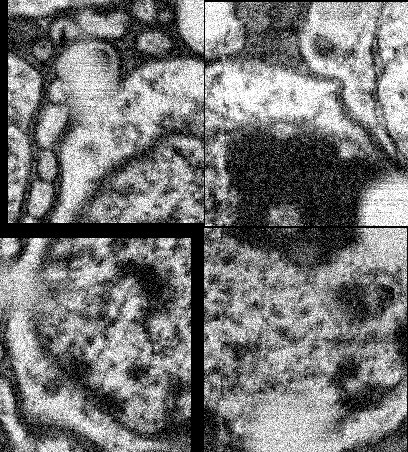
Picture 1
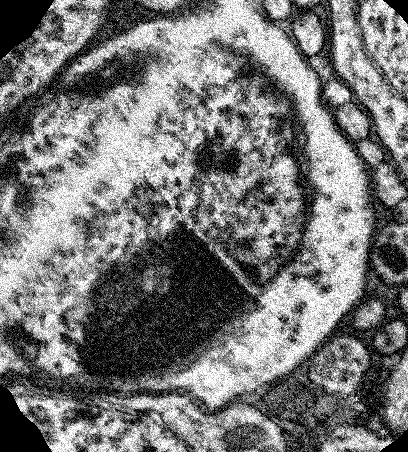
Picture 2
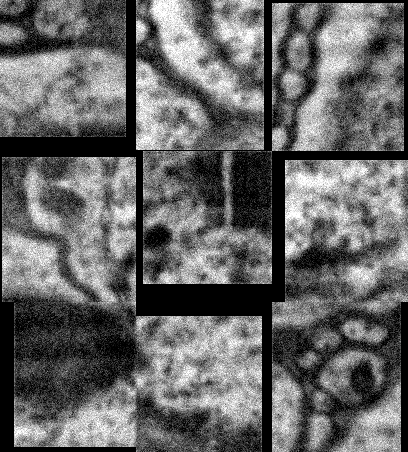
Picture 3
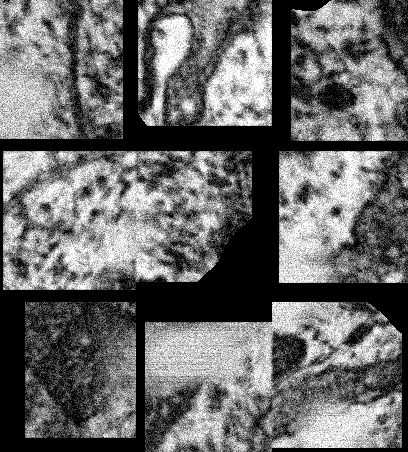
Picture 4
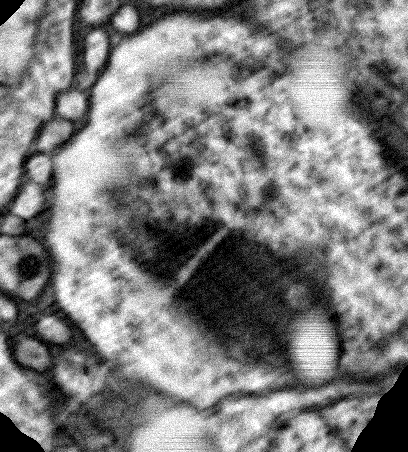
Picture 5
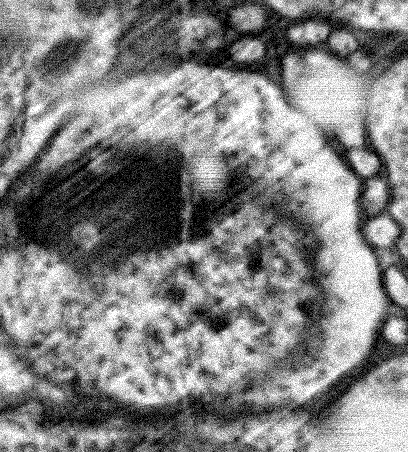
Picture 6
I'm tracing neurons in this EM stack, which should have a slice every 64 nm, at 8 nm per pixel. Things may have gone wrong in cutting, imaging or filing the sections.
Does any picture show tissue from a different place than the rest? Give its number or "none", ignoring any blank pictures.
4

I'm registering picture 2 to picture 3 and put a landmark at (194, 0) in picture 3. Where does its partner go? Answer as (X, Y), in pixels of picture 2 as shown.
(258, 71)

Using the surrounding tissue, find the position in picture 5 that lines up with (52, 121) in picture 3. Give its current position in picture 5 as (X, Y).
(140, 292)

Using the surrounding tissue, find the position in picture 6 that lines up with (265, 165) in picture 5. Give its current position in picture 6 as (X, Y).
(196, 313)

